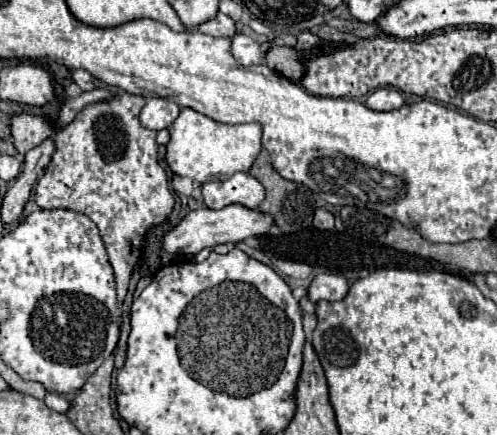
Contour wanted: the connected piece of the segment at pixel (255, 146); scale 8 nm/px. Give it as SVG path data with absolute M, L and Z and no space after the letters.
M183 108L175 122L169 126L171 140L167 144L167 164L173 174L187 176L193 182L209 182L209 180L225 180L235 172L247 172L259 150L261 150L261 126L259 124L221 124L205 114L199 114L191 108Z

